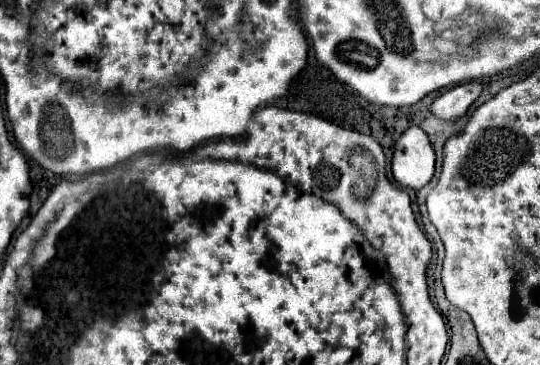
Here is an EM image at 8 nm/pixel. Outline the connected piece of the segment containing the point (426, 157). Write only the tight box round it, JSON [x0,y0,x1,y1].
[392,127,434,189]

